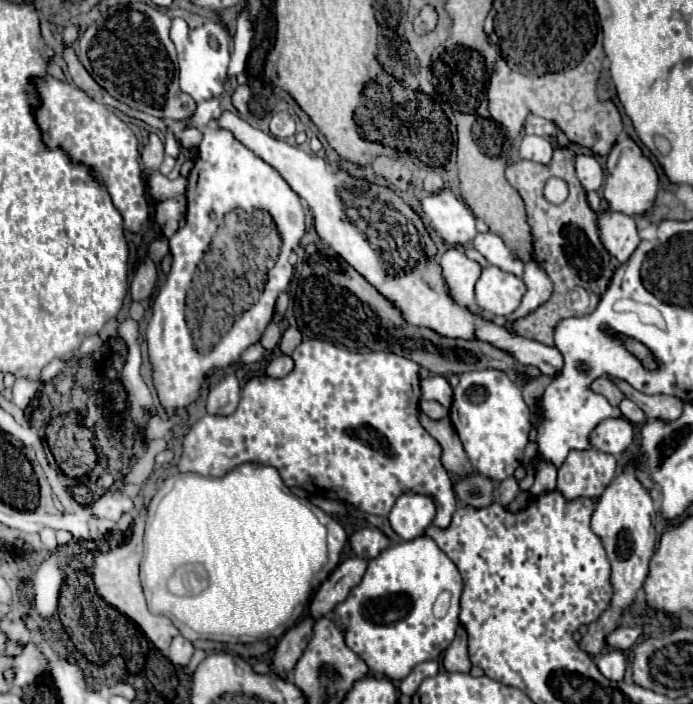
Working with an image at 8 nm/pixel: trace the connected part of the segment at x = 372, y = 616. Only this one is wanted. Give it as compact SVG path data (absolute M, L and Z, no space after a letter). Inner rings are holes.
M419 535L419 537L415 537L413 541L403 541L403 543L399 543L399 545L391 545L391 547L385 549L377 559L371 559L371 561L369 561L369 567L367 567L367 571L365 571L365 575L363 575L363 579L361 579L361 583L359 583L357 587L353 587L353 591L349 593L349 597L345 599L345 603L339 603L339 605L335 607L335 619L337 619L337 625L339 625L339 627L345 627L345 629L347 629L347 635L345 635L347 645L349 645L353 651L357 651L357 655L361 655L361 659L363 659L375 673L381 673L381 675L389 677L391 681L401 681L401 679L405 679L405 675L409 675L409 671L411 671L417 663L423 663L425 659L441 659L441 655L445 653L445 649L447 649L449 643L453 641L455 631L457 631L457 627L459 627L459 597L461 597L461 591L463 591L463 579L461 579L461 573L459 573L457 565L439 549L439 545L437 545L429 535ZM443 591L449 591L449 593L451 593L451 607L449 607L449 611L447 611L445 617L437 619L437 617L433 615L433 603L435 603L435 599L437 599Z

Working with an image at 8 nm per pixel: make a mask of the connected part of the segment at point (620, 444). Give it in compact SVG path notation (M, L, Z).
M625 417L605 419L593 429L593 435L589 439L597 451L619 455L633 441L633 425Z

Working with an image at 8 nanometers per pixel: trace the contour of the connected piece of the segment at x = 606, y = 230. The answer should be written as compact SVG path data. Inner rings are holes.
M611 211L599 215L599 231L605 249L621 263L625 263L641 243L635 227L635 219L629 215L611 213Z

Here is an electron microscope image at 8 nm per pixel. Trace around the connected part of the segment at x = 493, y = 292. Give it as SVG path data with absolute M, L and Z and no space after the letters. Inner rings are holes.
M493 265L483 269L475 285L477 305L483 311L497 317L505 317L513 313L519 307L523 293L525 293L523 279Z

